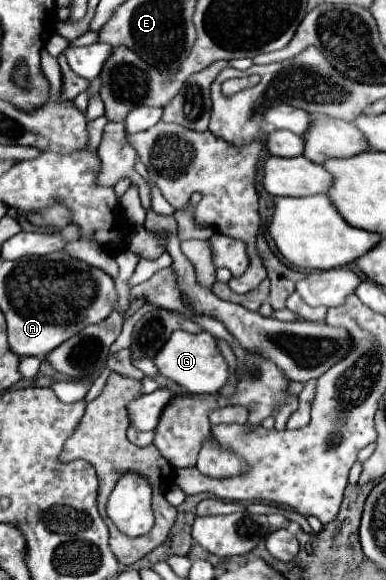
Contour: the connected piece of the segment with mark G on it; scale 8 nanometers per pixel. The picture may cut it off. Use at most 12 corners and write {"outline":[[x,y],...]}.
{"outline":[[172,332],[154,364],[188,394],[214,394],[228,364],[208,332]]}

